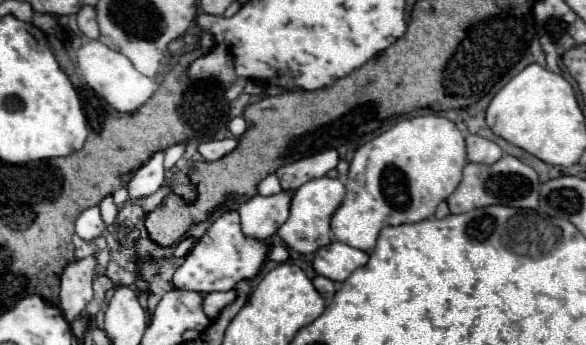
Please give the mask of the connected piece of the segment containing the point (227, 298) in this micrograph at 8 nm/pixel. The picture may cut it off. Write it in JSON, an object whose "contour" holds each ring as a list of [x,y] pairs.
{"contour":[[[223,291],[223,293],[207,293],[203,299],[203,311],[209,319],[215,319],[229,303],[233,303],[237,299],[237,291]]]}

